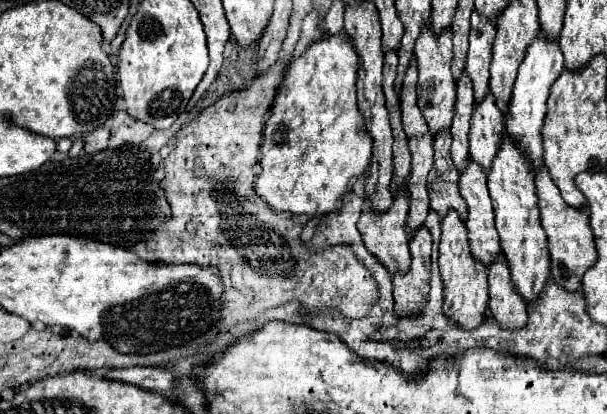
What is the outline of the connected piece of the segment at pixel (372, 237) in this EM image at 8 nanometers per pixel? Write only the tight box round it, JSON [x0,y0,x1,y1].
[358,184,410,274]

